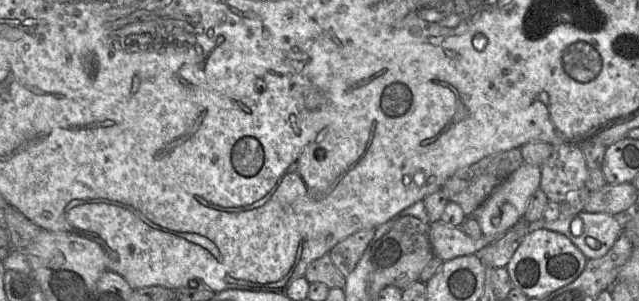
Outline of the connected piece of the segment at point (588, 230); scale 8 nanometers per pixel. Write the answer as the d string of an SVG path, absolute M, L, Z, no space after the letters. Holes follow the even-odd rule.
M587 213L559 217L556 221L538 220L528 224L528 231L551 230L565 235L589 259L603 257L623 231L623 220L605 213ZM591 237L600 243L596 250L588 246L586 238Z

